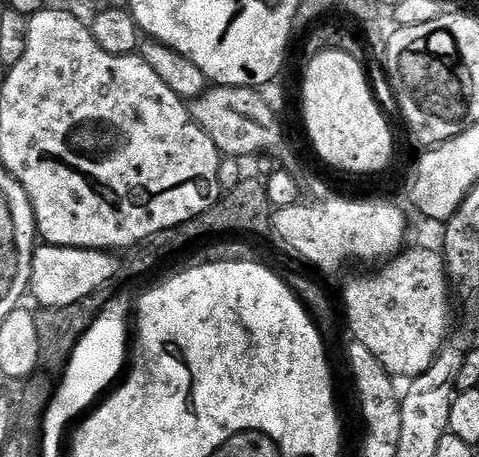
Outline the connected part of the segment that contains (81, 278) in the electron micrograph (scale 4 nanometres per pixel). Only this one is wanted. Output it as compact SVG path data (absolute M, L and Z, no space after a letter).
M43 243L36 248L33 255L29 293L32 298L35 296L37 304L43 305L42 308L44 310L60 309L61 307L69 307L78 301L86 302L88 300L87 297L93 296L102 285L109 284L115 276L118 278L120 273L121 261L114 252L105 249L74 249L64 245L48 245Z

